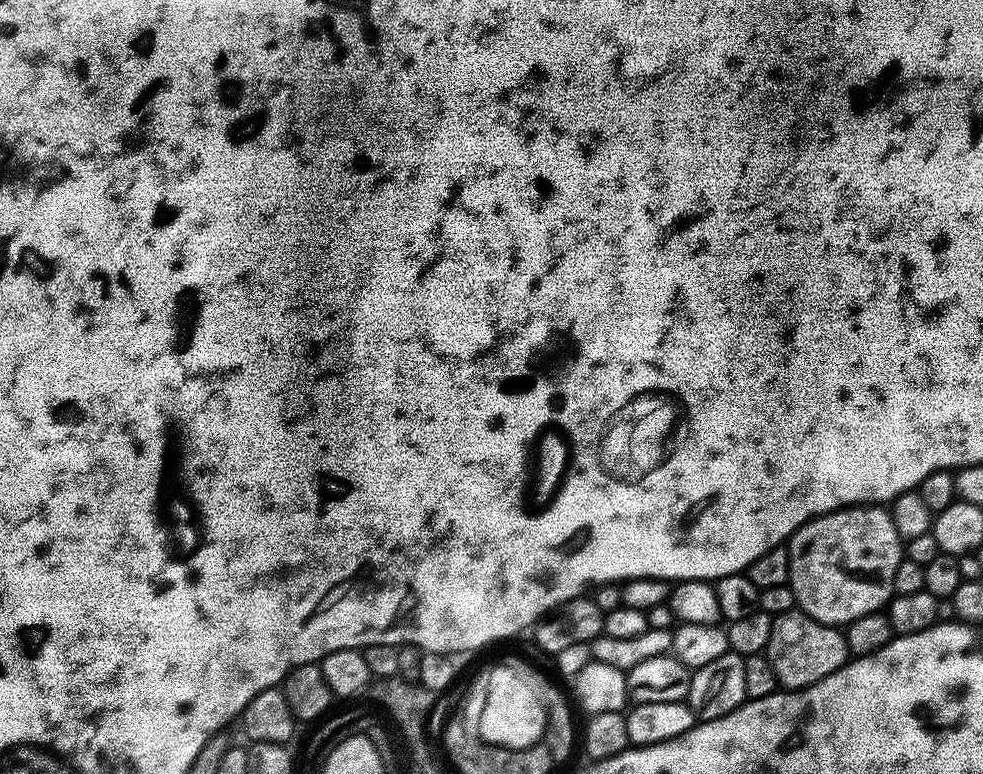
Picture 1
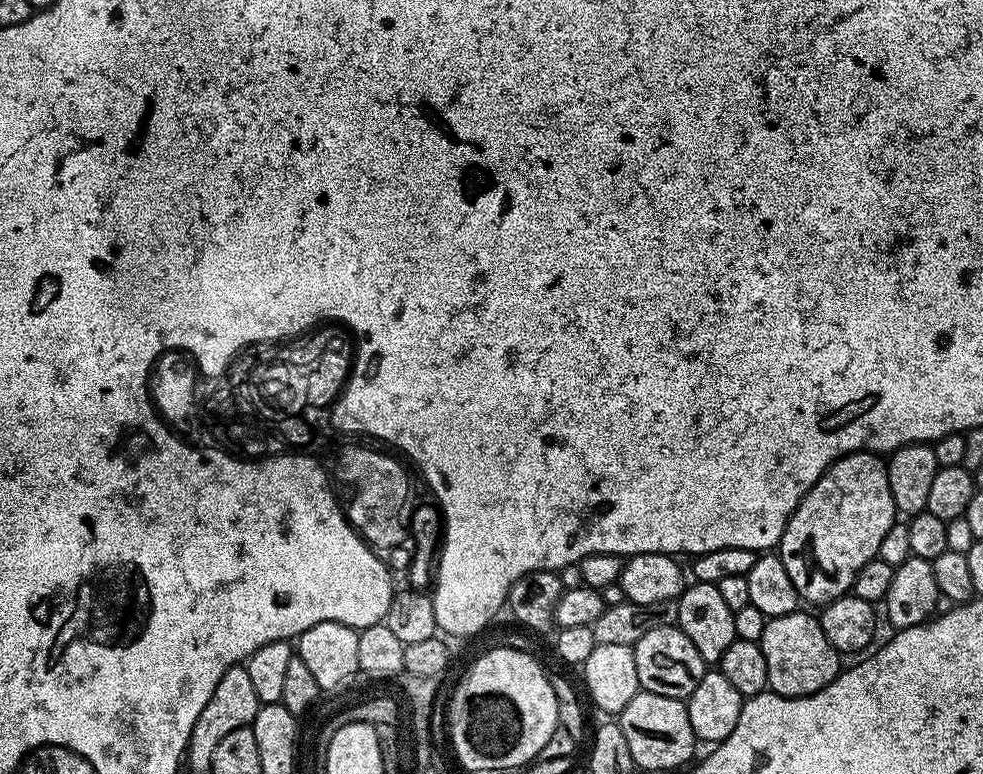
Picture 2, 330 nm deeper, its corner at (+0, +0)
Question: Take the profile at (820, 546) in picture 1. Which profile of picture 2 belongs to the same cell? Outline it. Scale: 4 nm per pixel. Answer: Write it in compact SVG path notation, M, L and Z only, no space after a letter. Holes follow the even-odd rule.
M851 452L833 462L792 512L778 545L782 566L786 566L786 574L790 574L790 582L794 582L794 590L801 601L805 605L823 606L834 602L839 596L849 595L858 570L862 570L866 562L879 557L882 537L897 520L894 498L890 494L888 465L877 453Z

